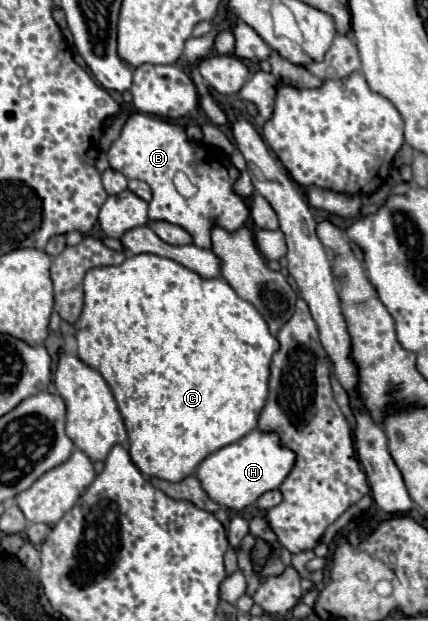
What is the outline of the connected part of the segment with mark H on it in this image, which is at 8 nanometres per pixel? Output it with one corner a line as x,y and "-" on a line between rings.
254,429
240,441
208,455
196,467
196,477
200,477
200,485
204,485
204,491
208,493
208,497
212,497
212,501
226,509
240,511
252,505
262,493
278,489
294,467
294,461
296,455
290,449
282,447
276,433
264,433
260,429

